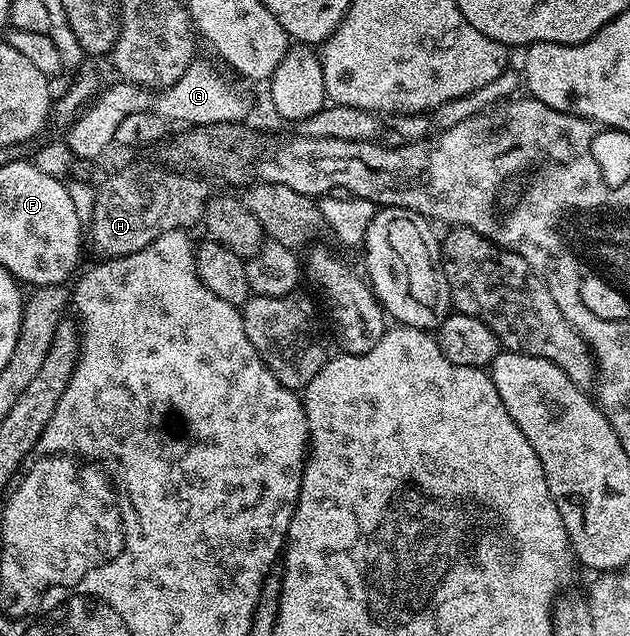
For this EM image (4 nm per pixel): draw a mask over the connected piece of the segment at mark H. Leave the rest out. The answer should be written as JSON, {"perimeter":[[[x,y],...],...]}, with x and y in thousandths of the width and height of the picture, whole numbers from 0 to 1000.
{"perimeter":[[[208,261],[198,267],[192,267],[187,274],[179,274],[173,281],[168,283],[162,292],[156,291],[152,294],[154,307],[151,308],[149,325],[144,332],[144,340],[138,351],[138,381],[148,385],[148,393],[159,403],[162,407],[170,406],[200,406],[205,399],[213,399],[214,396],[221,396],[227,390],[233,390],[233,384],[240,384],[246,379],[252,371],[259,371],[265,365],[271,365],[273,362],[294,362],[295,358],[302,358],[300,355],[306,355],[321,347],[325,341],[325,322],[329,321],[329,314],[335,310],[335,297],[332,299],[332,292],[324,278],[314,277],[306,270],[295,270],[287,264],[268,264],[275,267],[221,267],[214,261]]]}

